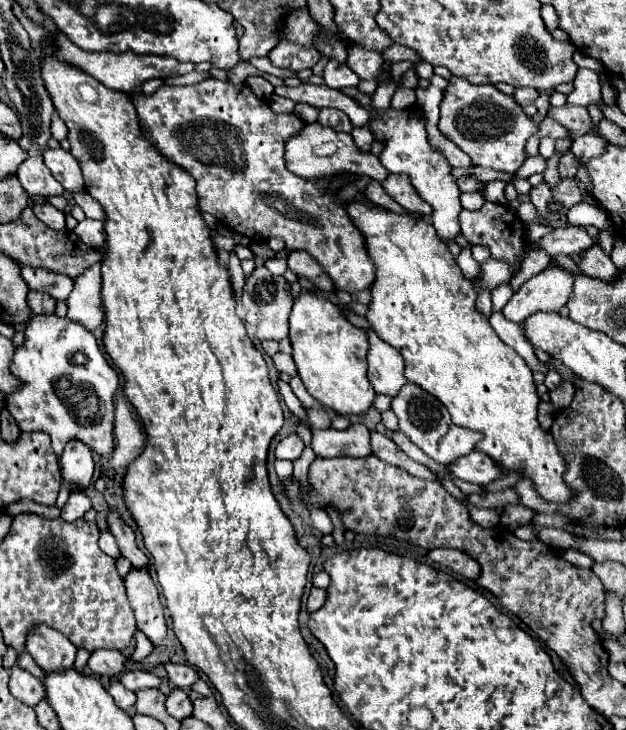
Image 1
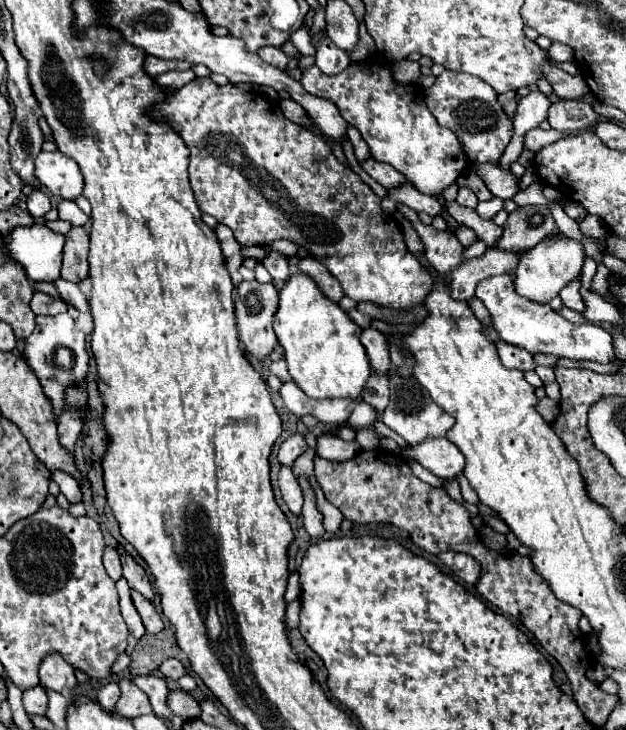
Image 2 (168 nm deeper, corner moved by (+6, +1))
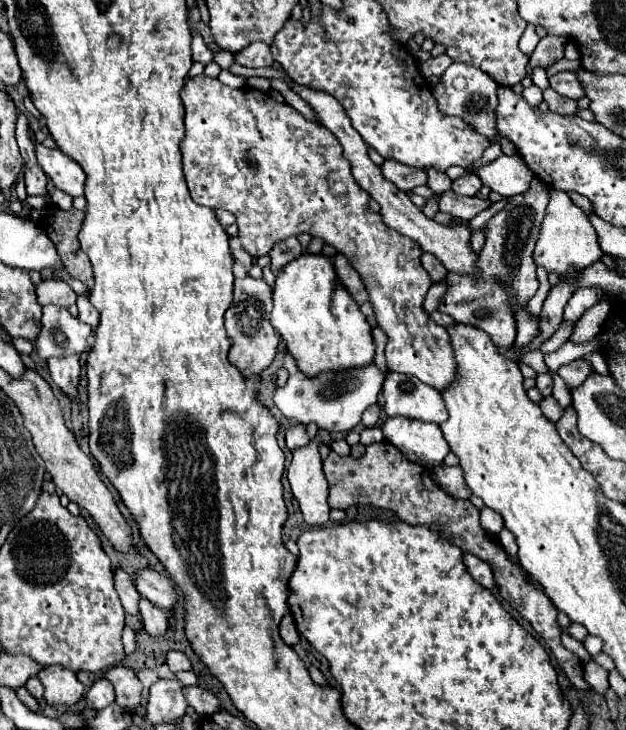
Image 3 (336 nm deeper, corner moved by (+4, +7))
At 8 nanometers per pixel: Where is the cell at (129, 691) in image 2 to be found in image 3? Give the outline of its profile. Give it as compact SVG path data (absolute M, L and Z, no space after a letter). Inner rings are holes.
M116 666L116 668L108 670L104 674L104 678L112 682L112 686L116 690L116 702L124 710L136 712L144 704L144 686L132 668Z

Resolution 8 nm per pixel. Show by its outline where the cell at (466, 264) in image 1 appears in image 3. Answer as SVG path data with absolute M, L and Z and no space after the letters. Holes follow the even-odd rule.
M384 160L380 170L382 170L382 176L390 180L394 186L398 186L402 192L410 192L416 186L428 184L428 176L424 170L400 164L396 160Z

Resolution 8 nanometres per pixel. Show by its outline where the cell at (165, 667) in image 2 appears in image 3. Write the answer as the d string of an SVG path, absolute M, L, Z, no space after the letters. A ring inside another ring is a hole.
M168 652L168 656L166 656L166 664L168 664L168 668L176 674L176 672L180 672L180 670L190 670L192 666L190 666L190 660L182 654L182 652Z

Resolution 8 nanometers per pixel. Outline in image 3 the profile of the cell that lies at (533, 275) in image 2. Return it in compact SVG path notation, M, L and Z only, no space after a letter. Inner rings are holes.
M550 188L550 204L548 204L548 218L540 228L540 238L534 248L534 264L546 268L546 272L554 272L560 278L566 276L570 270L582 270L592 262L602 258L600 244L596 240L596 230L592 228L588 216L570 200L568 192Z

